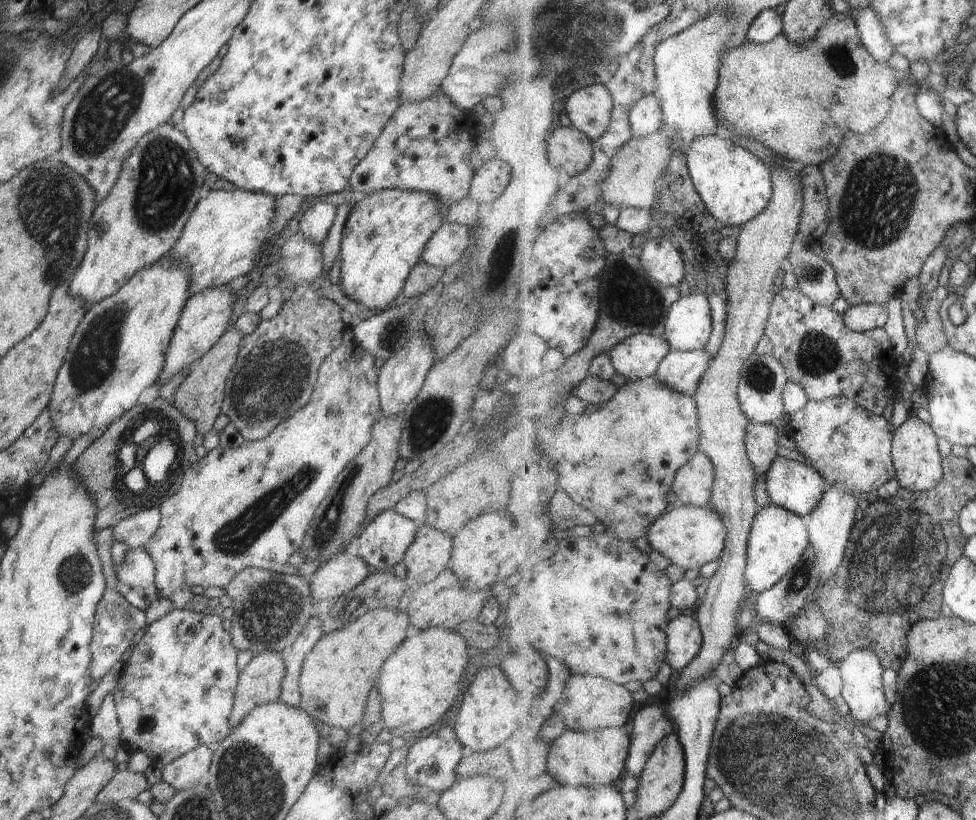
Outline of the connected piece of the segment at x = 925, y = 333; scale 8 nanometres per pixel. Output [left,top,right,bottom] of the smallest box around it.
[917,298,950,355]

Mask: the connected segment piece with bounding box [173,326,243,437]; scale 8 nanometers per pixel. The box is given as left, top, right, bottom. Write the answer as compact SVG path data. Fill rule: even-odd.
M229 327L212 349L189 367L191 374L174 394L174 407L194 424L197 434L202 434L203 437L213 431L213 423L221 414L221 403L234 364L237 362L242 337L242 332L238 332L238 328Z

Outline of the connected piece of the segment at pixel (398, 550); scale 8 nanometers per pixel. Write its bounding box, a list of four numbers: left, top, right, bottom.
[353,509,417,571]

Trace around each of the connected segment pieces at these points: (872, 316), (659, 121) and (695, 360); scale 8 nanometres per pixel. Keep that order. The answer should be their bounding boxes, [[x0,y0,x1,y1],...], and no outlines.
[[845,303,888,333],[631,94,665,137],[657,349,713,396]]

